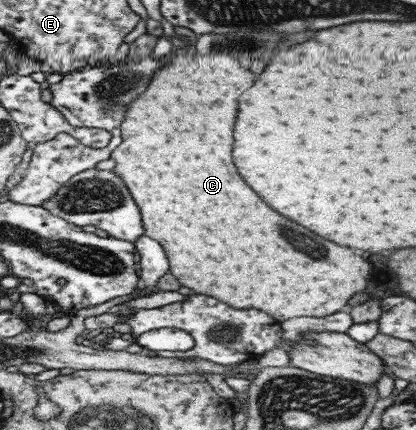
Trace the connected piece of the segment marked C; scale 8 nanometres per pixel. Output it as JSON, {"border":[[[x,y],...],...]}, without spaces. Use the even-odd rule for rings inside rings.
{"border":[[[169,54],[164,61],[163,66],[159,70],[155,70],[151,80],[147,82],[147,88],[135,96],[135,100],[127,106],[121,126],[119,126],[121,142],[111,151],[109,158],[115,161],[112,171],[121,179],[121,182],[125,183],[125,187],[131,193],[131,198],[139,209],[143,233],[149,238],[155,239],[164,250],[168,260],[168,271],[181,286],[186,286],[197,294],[217,299],[238,310],[254,309],[263,312],[279,323],[301,316],[321,318],[345,310],[347,300],[355,292],[361,292],[365,288],[365,284],[367,284],[365,278],[371,272],[371,266],[361,256],[353,254],[349,248],[331,244],[331,242],[311,234],[309,230],[297,226],[295,222],[281,218],[271,208],[267,208],[261,202],[261,198],[239,178],[239,174],[235,172],[235,166],[231,164],[231,132],[233,132],[233,124],[235,124],[235,114],[237,114],[237,98],[253,84],[255,76],[251,72],[247,72],[243,68],[243,64],[239,64],[239,60],[235,60],[235,56],[197,56],[194,54],[189,58],[183,56],[183,60],[181,60],[179,56]]]}

